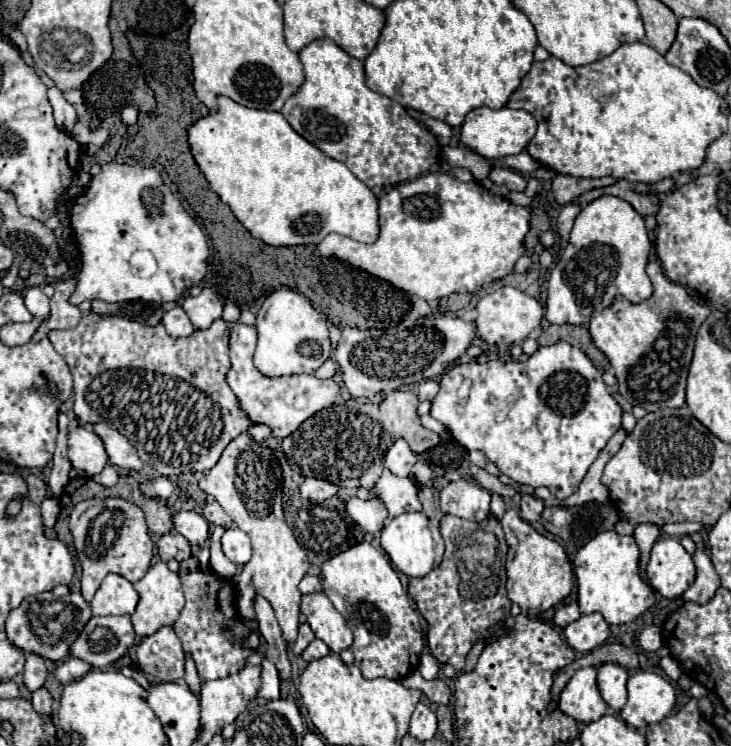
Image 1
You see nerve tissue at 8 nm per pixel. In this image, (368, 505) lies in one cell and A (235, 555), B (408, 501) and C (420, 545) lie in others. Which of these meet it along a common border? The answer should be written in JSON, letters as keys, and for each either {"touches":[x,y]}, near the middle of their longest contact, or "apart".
{"A":"apart","B":{"touches":[383,503]},"C":{"touches":[385,525]}}

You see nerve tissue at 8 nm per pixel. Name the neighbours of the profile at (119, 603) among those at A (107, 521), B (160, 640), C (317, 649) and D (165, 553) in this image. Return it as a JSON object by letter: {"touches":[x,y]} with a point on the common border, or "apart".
{"A":{"touches":[103,580]},"B":"apart","C":"apart","D":"apart"}

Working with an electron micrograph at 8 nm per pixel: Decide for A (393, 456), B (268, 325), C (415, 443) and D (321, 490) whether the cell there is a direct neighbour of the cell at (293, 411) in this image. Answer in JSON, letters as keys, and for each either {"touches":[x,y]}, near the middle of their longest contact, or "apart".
{"A":"apart","B":{"touches":[264,373]},"C":{"touches":[309,417]},"D":"apart"}

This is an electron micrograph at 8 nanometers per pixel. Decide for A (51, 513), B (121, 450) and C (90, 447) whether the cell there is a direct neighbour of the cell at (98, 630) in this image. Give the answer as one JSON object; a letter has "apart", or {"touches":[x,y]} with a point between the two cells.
{"A":"apart","B":"apart","C":"apart"}

